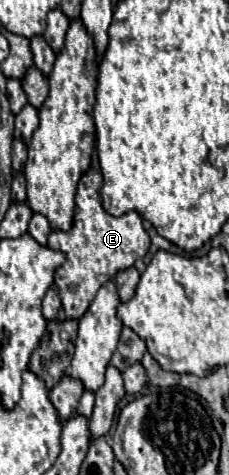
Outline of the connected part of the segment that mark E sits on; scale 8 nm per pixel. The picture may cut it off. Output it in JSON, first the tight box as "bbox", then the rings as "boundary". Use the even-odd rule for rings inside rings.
{"bbox":[47,167,151,319],"boundary":[[[91,167],[81,175],[75,193],[75,215],[71,229],[51,231],[47,241],[51,249],[63,251],[67,255],[67,261],[55,271],[55,283],[59,285],[59,297],[67,319],[81,319],[81,315],[89,309],[91,301],[95,299],[99,287],[105,281],[111,281],[117,271],[135,265],[137,259],[143,259],[151,245],[139,213],[129,211],[121,217],[113,217],[103,209],[99,197],[101,185],[103,177],[99,169]]]}

